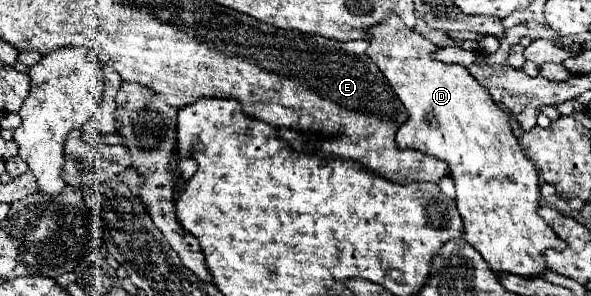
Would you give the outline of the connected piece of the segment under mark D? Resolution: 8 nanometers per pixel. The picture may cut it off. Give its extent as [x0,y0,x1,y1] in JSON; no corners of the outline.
[367,17,565,277]

